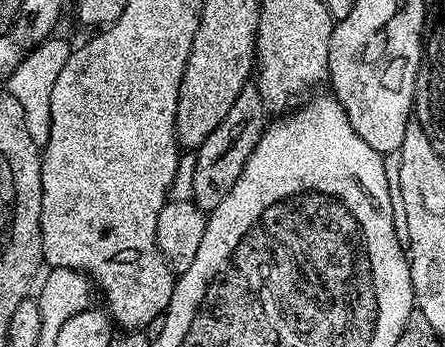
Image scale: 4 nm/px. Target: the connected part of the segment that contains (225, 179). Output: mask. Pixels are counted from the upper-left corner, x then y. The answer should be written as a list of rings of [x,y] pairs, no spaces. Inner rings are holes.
[[[249,82],[241,90],[240,96],[229,108],[228,113],[216,126],[216,130],[205,138],[204,144],[197,147],[196,158],[192,166],[190,178],[190,194],[192,201],[203,213],[214,210],[224,196],[231,191],[242,173],[244,164],[259,143],[260,136],[268,125],[268,111],[255,83]]]

